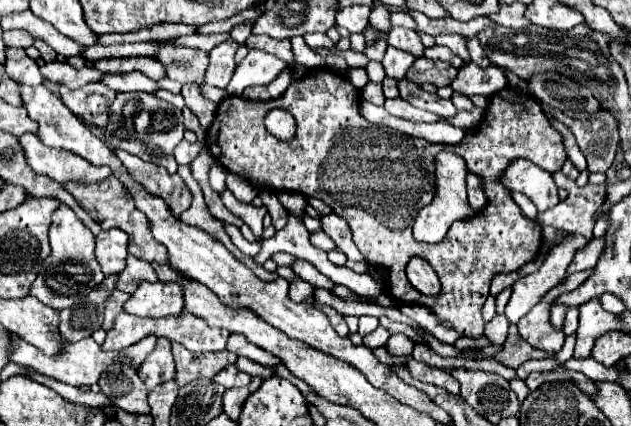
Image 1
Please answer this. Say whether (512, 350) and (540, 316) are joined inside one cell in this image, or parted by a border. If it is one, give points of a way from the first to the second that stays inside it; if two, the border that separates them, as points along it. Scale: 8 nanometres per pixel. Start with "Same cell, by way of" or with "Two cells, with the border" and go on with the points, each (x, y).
Two cells, with the border (516, 326), (517, 335), (520, 335), (521, 339), (525, 340), (525, 343), (530, 344), (532, 348), (537, 348), (537, 351), (544, 351), (547, 355)

